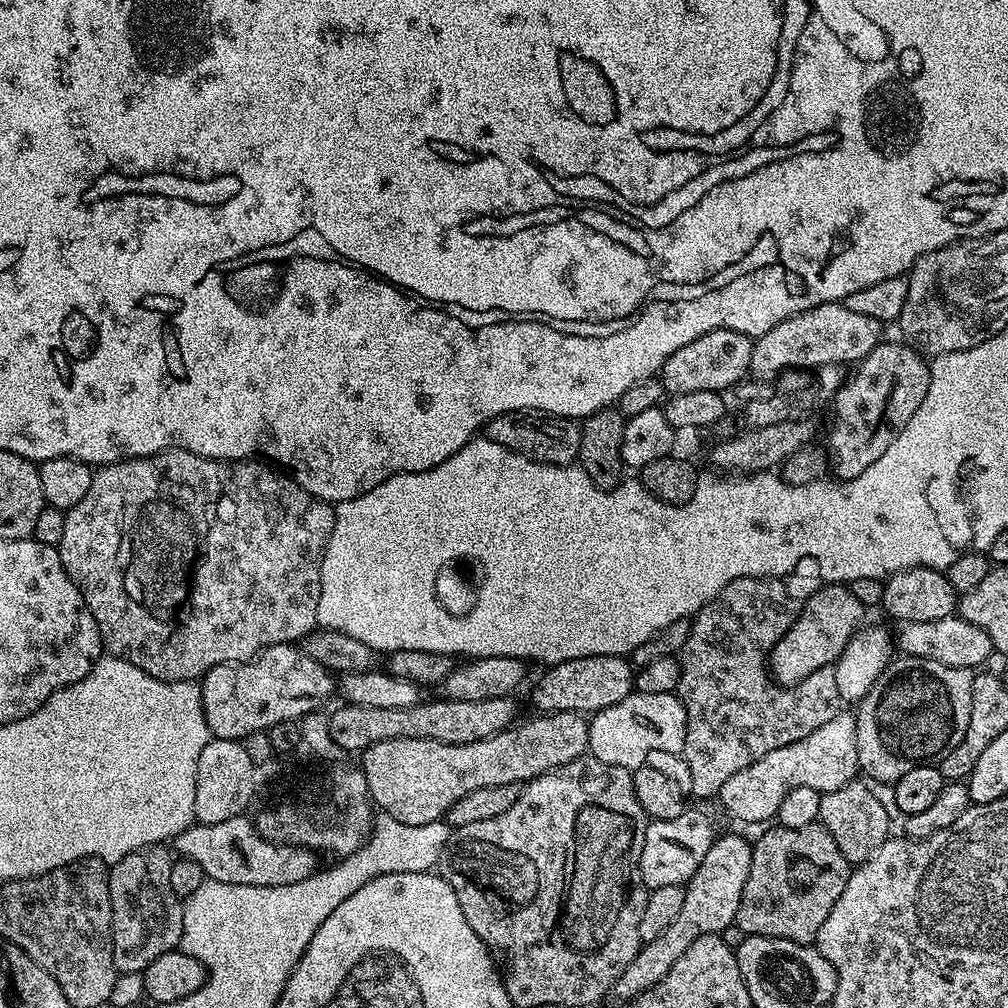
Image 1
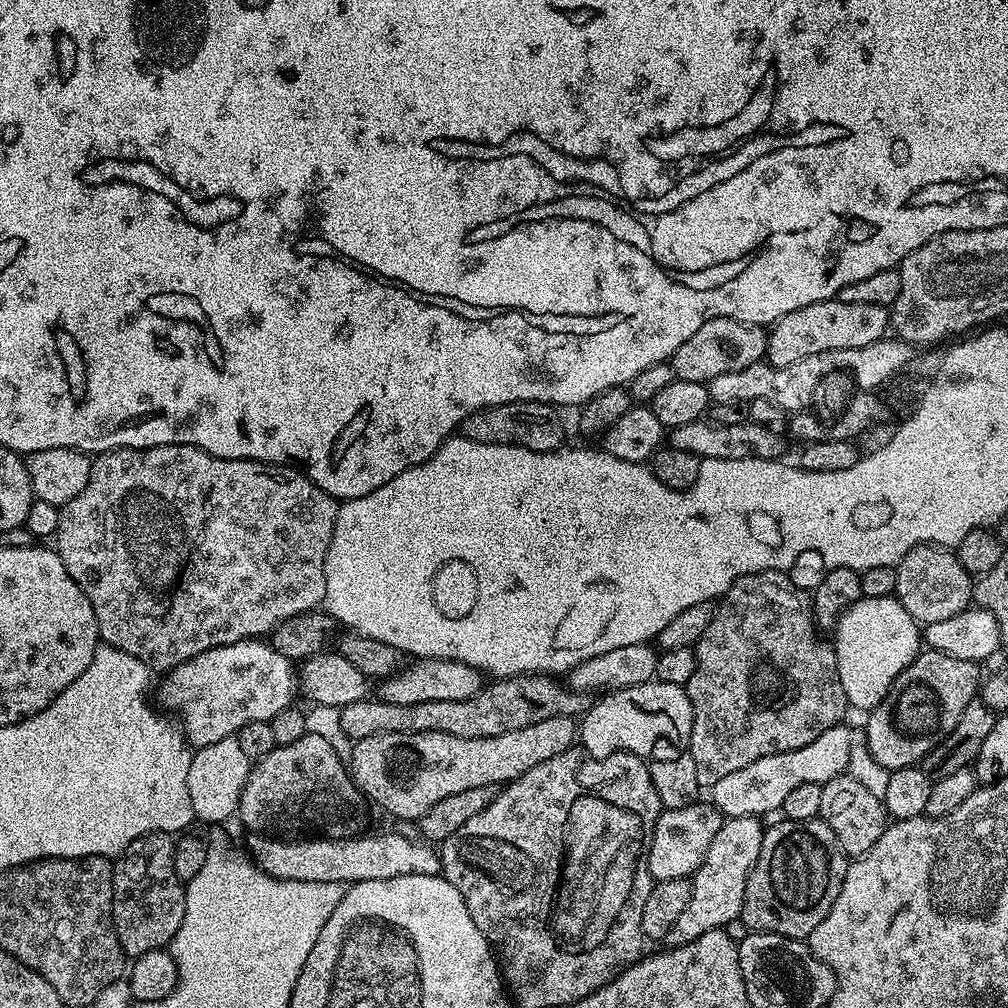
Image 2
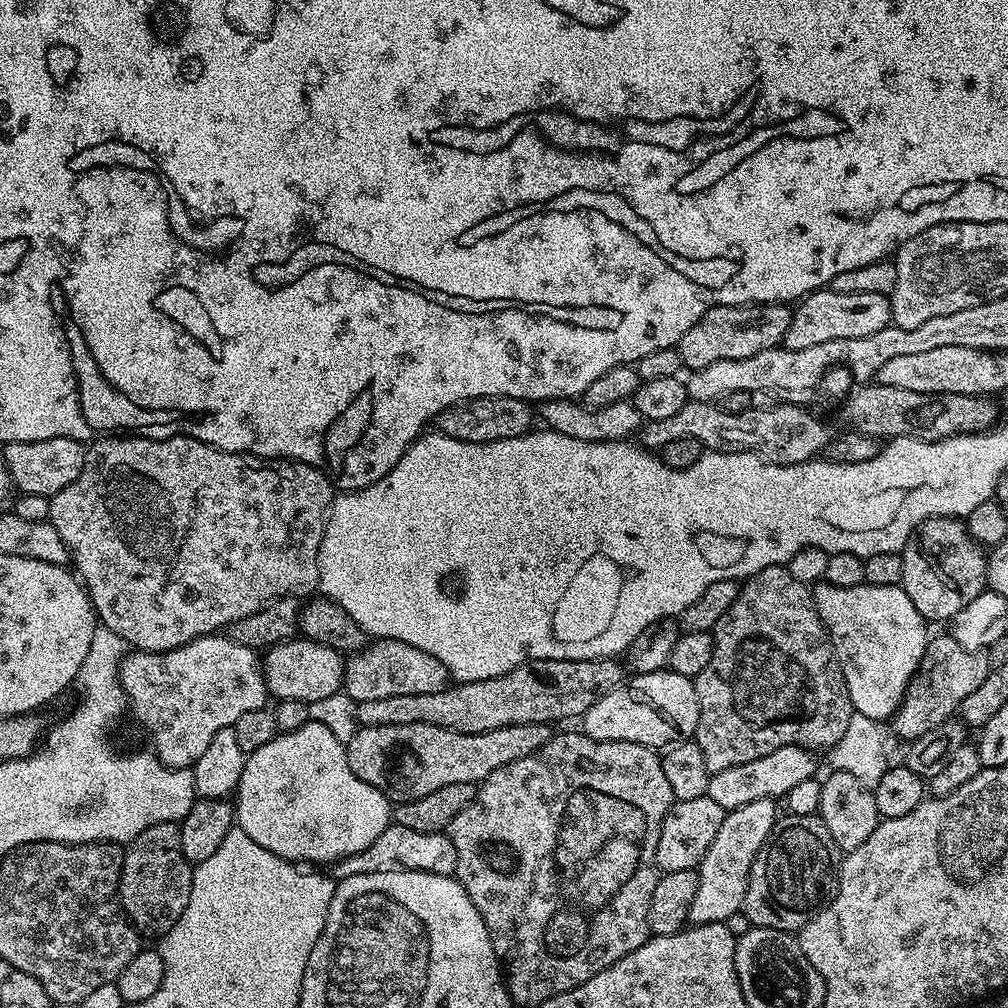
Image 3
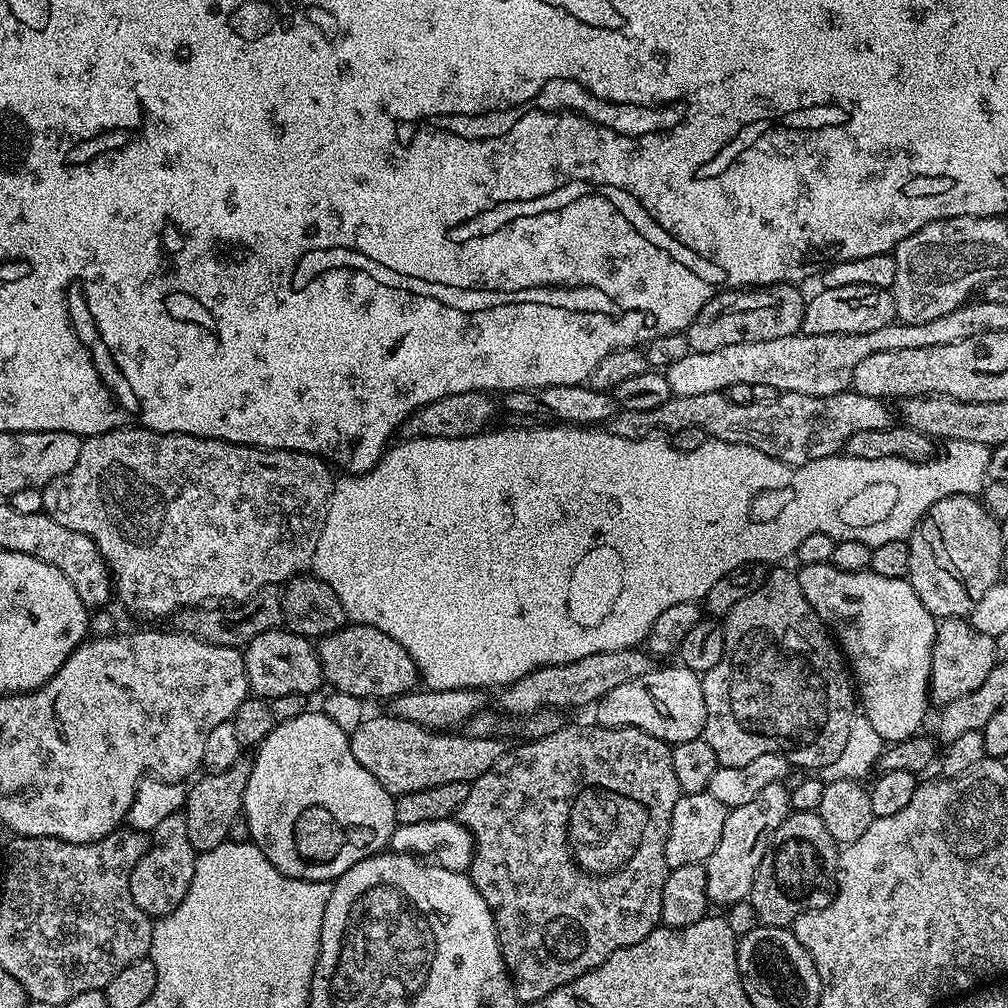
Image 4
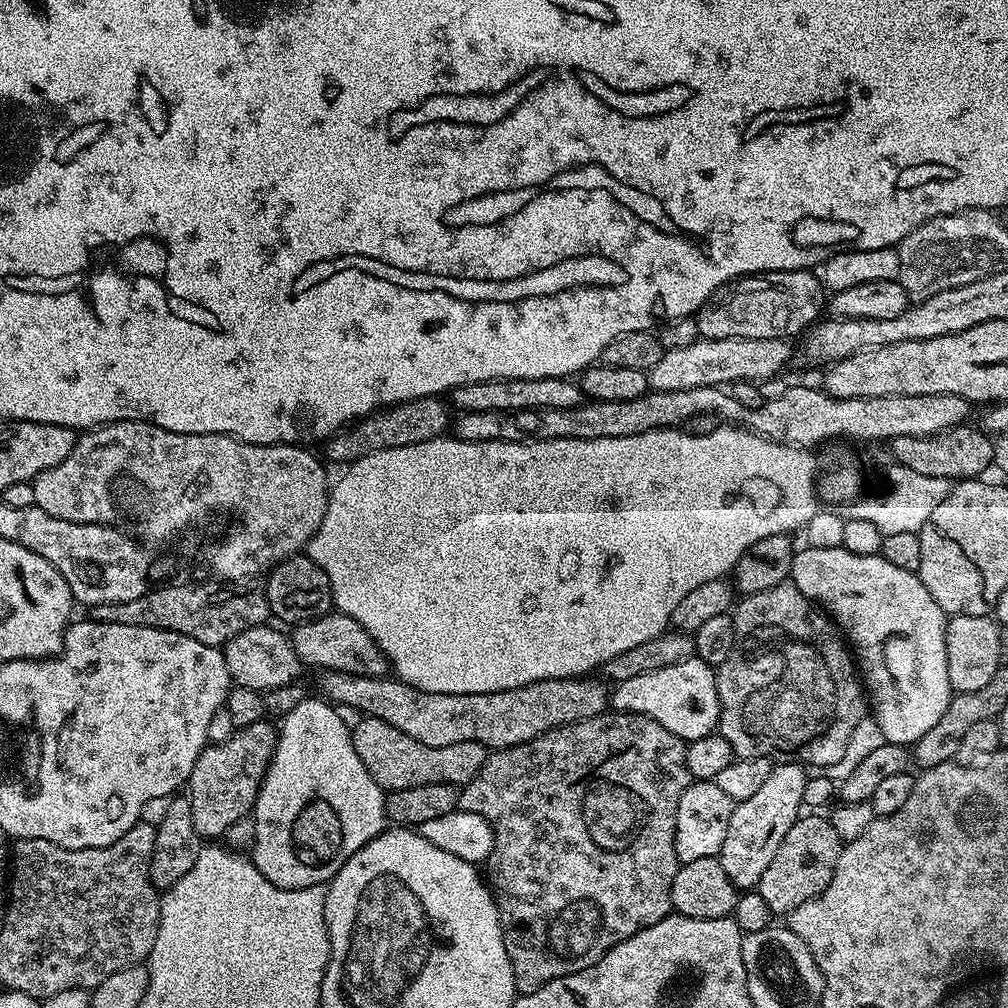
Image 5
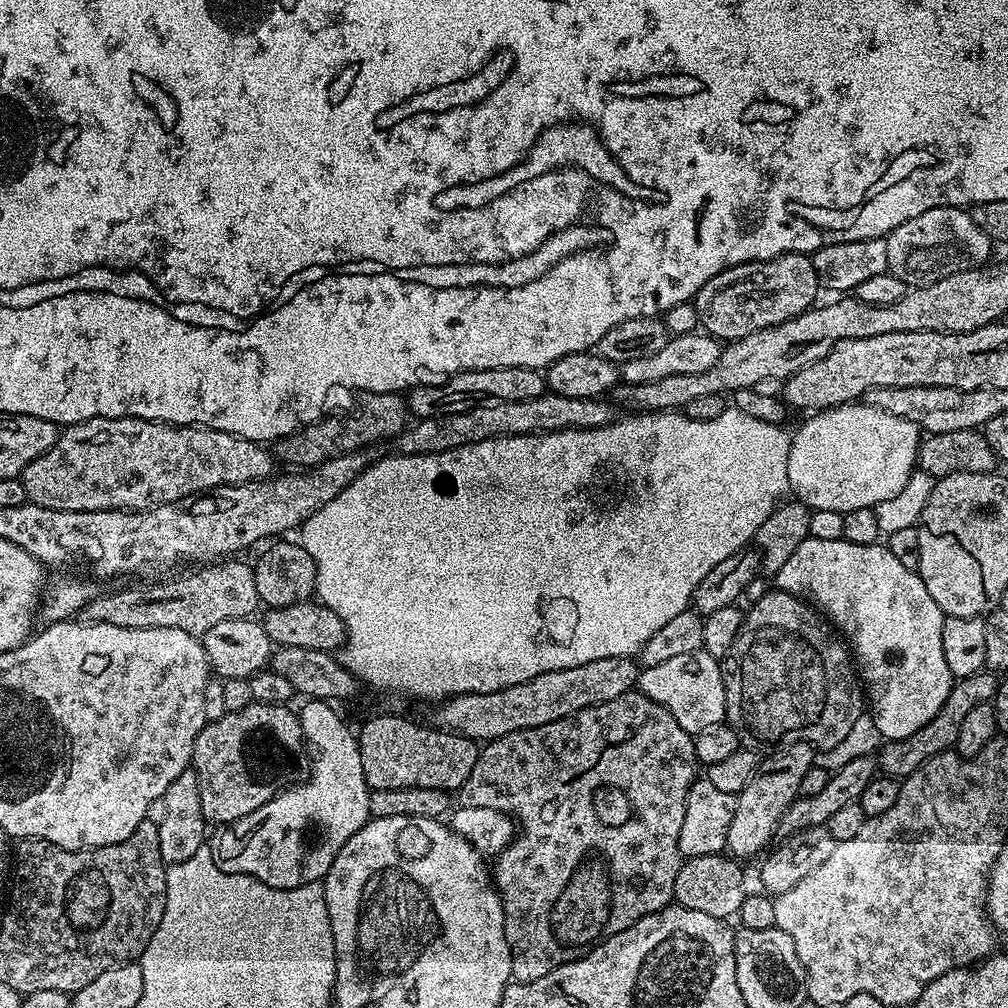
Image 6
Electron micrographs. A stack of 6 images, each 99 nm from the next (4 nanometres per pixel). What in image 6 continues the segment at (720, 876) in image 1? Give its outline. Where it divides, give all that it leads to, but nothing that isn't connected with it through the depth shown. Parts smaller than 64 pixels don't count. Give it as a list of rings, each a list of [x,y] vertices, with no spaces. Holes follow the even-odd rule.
[[[792,744],[789,748],[769,755],[761,763],[754,778],[750,778],[748,785],[736,796],[736,809],[734,819],[730,822],[727,846],[727,851],[733,857],[756,855],[759,857],[773,843],[772,835],[774,837],[777,835],[782,814],[800,796],[802,778],[806,770],[813,766],[814,749],[810,744]]]

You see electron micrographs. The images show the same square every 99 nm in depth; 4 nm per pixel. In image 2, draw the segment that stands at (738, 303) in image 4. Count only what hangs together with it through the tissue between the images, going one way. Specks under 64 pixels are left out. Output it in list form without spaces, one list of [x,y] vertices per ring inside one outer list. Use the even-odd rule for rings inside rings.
[[[710,318],[687,342],[682,342],[670,361],[672,373],[678,380],[707,385],[718,374],[743,370],[765,359],[768,351],[768,332],[761,325],[738,322],[734,318]]]

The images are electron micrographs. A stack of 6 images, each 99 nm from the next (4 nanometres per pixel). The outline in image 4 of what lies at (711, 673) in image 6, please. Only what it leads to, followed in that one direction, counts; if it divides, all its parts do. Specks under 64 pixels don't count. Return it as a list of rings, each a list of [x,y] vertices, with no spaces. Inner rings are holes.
[[[657,666],[650,674],[614,686],[594,705],[595,723],[601,728],[637,728],[665,740],[669,746],[701,739],[706,722],[702,679],[683,666]]]

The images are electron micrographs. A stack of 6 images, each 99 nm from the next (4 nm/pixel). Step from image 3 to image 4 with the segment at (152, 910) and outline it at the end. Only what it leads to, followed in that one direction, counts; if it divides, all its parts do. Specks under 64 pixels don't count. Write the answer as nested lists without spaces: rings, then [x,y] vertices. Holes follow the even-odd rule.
[[[183,811],[170,814],[170,818],[158,822],[158,826],[150,834],[146,854],[134,866],[130,874],[130,894],[138,906],[150,918],[169,916],[186,898],[186,890],[190,890],[190,882],[194,878],[197,851],[190,846],[188,823]]]

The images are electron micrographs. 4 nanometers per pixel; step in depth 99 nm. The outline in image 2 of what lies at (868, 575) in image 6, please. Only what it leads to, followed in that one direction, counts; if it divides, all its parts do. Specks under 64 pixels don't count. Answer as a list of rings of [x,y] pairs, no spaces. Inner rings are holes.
[[[895,595],[886,598],[870,598],[861,596],[855,600],[844,613],[838,617],[834,629],[834,647],[836,649],[836,661],[838,662],[838,678],[842,682],[842,690],[846,694],[849,705],[853,709],[861,708],[864,714],[872,711],[886,698],[894,678],[914,662],[914,658],[922,651],[922,628],[908,611],[902,602],[896,599]]]

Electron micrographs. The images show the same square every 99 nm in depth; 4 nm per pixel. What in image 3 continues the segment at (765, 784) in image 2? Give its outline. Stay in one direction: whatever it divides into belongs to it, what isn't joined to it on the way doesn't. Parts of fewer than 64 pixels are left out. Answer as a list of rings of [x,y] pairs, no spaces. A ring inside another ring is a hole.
[[[782,746],[775,748],[762,758],[754,758],[754,762],[742,762],[742,766],[730,766],[726,770],[711,773],[708,778],[708,794],[725,810],[741,808],[746,802],[759,800],[776,800],[787,796],[794,786],[813,779],[816,773],[816,760],[811,751],[798,746]]]

